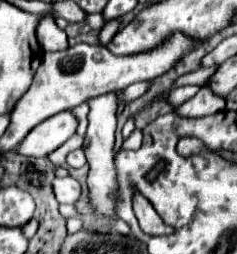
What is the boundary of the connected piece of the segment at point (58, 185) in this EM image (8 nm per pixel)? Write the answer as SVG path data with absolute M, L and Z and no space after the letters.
M72 177L54 179L52 181L52 189L54 189L54 195L56 195L58 203L70 203L70 205L74 205L78 201L78 197L80 197L80 185Z

